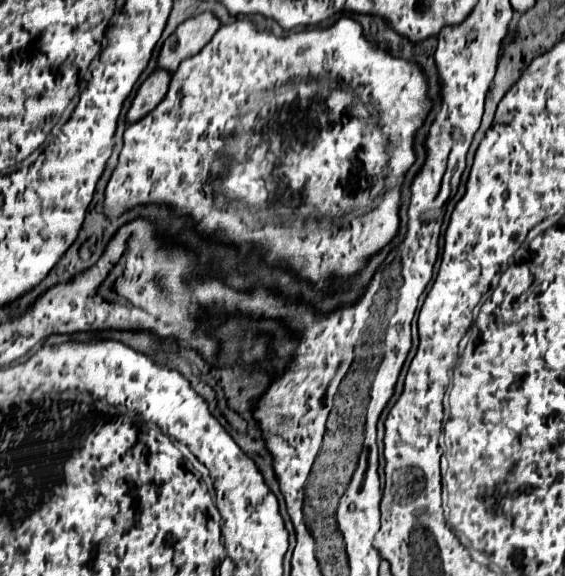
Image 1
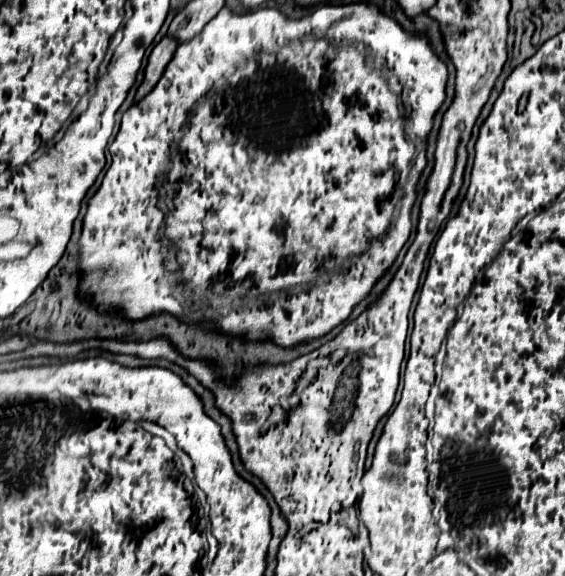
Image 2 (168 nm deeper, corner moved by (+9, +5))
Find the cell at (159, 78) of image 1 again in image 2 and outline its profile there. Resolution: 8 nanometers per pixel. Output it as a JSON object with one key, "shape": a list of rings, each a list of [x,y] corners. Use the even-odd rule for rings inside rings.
{"shape":[[[164,37],[150,53],[150,59],[148,59],[148,65],[146,65],[146,71],[144,71],[144,81],[136,93],[136,101],[140,101],[142,97],[146,97],[154,85],[160,81],[166,65],[170,63],[174,51],[178,47],[178,41],[176,37]]]}

